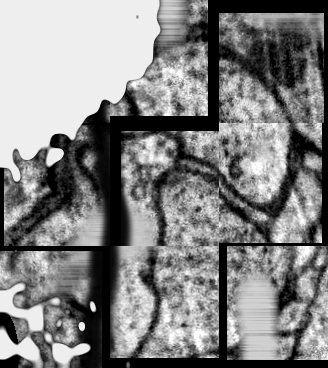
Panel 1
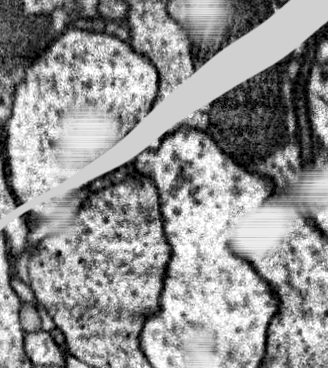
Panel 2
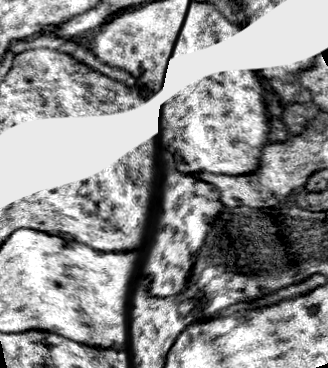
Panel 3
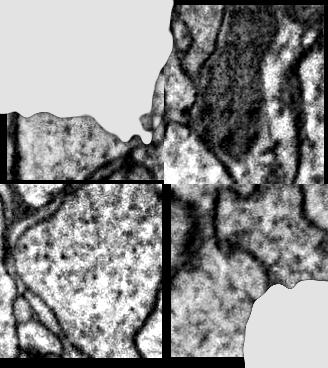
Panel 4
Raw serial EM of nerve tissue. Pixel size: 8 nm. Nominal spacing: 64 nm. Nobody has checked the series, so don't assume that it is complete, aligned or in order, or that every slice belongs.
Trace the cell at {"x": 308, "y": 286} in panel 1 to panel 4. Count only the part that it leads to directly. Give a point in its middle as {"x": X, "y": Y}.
{"x": 22, "y": 311}

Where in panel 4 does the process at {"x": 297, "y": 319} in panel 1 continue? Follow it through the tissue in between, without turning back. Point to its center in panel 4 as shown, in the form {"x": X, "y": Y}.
{"x": 32, "y": 336}

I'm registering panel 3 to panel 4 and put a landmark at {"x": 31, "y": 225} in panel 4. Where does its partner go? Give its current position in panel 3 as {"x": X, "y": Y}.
{"x": 69, "y": 53}

